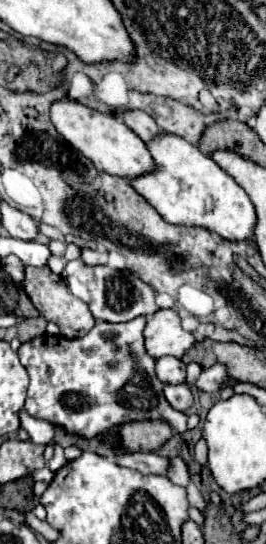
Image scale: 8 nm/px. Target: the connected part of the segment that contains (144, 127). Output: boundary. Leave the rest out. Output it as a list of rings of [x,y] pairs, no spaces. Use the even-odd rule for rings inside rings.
[[[129,110],[125,114],[121,114],[123,122],[135,130],[145,142],[151,142],[155,140],[163,130],[157,126],[157,122],[147,114],[147,112],[141,112],[141,110]]]

